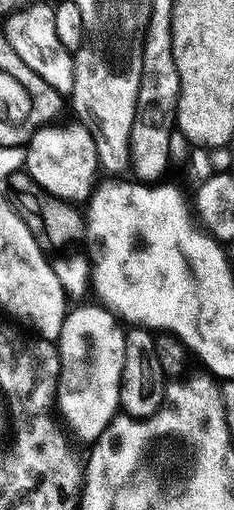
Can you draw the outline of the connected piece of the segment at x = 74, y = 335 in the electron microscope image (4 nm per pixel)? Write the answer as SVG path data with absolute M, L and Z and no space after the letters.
M93 304L82 305L79 309L71 308L67 312L56 342L58 357L62 360L58 376L56 409L62 412L67 427L76 436L83 437L86 443L97 441L99 435L108 427L110 420L119 412L118 388L124 371L124 343L126 342L126 329L120 324L119 318L101 304Z

